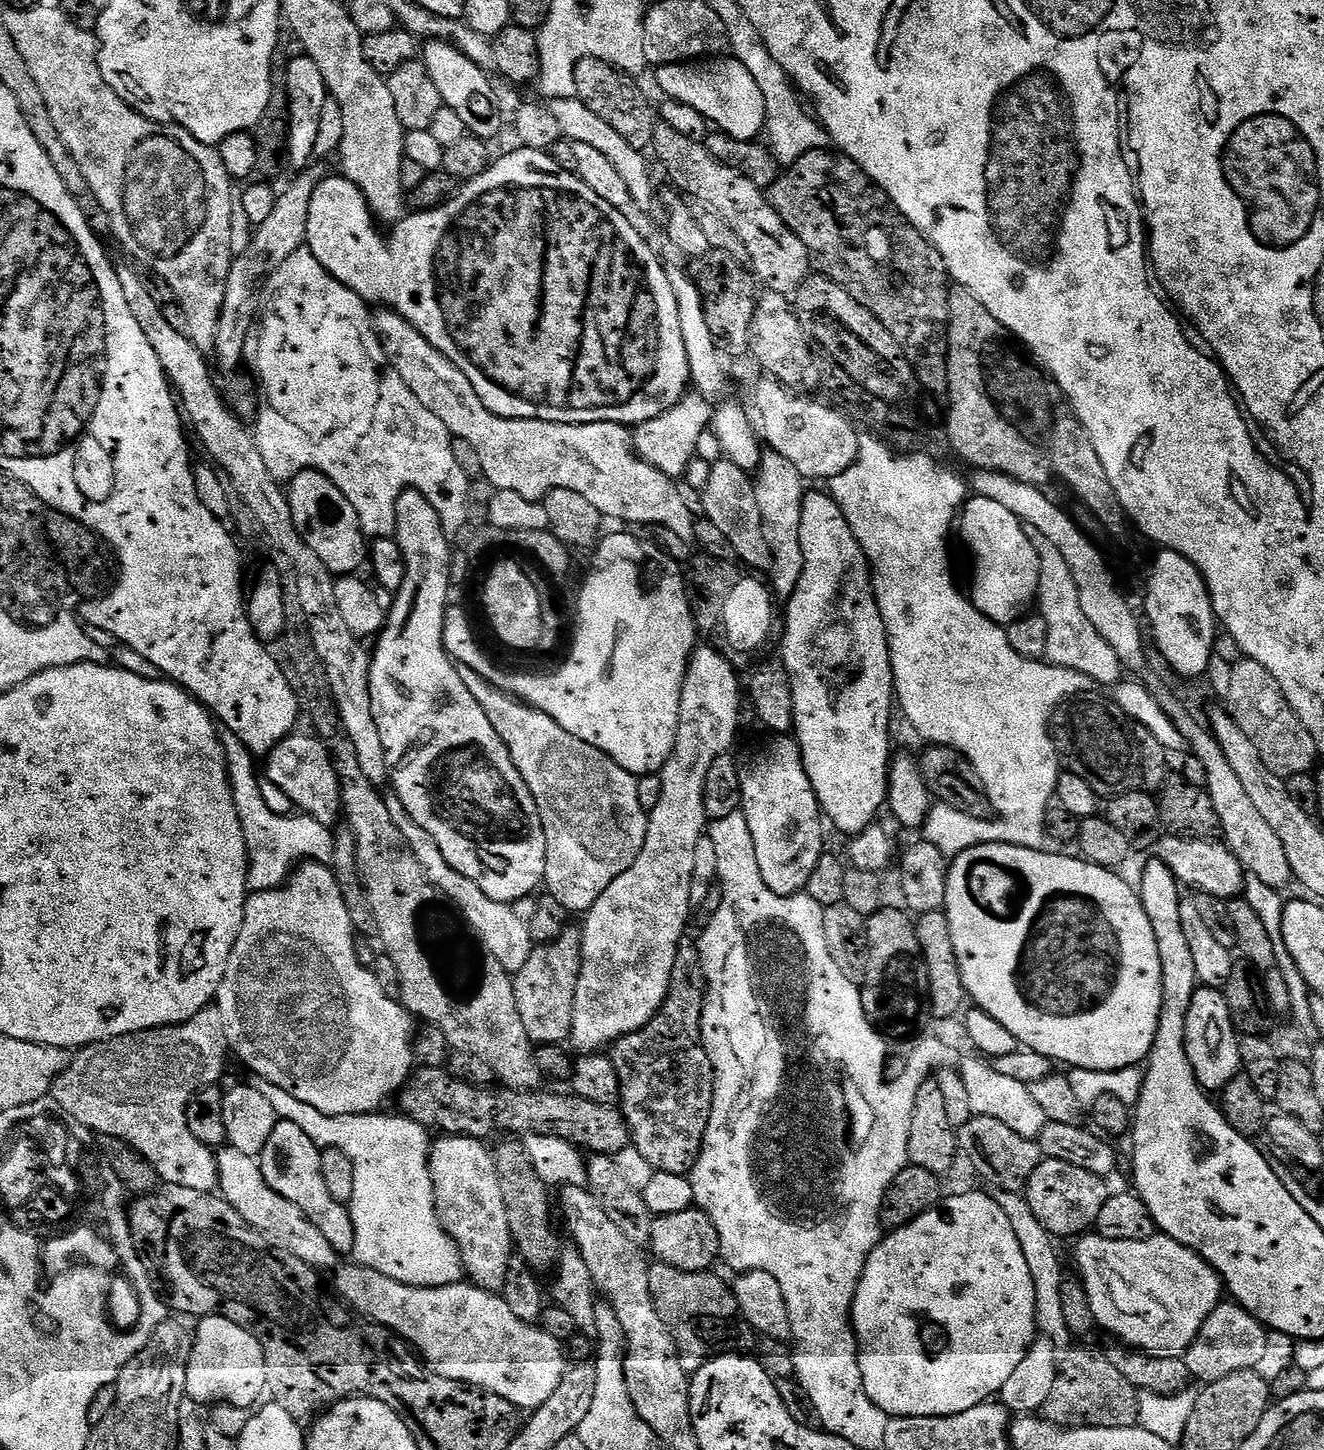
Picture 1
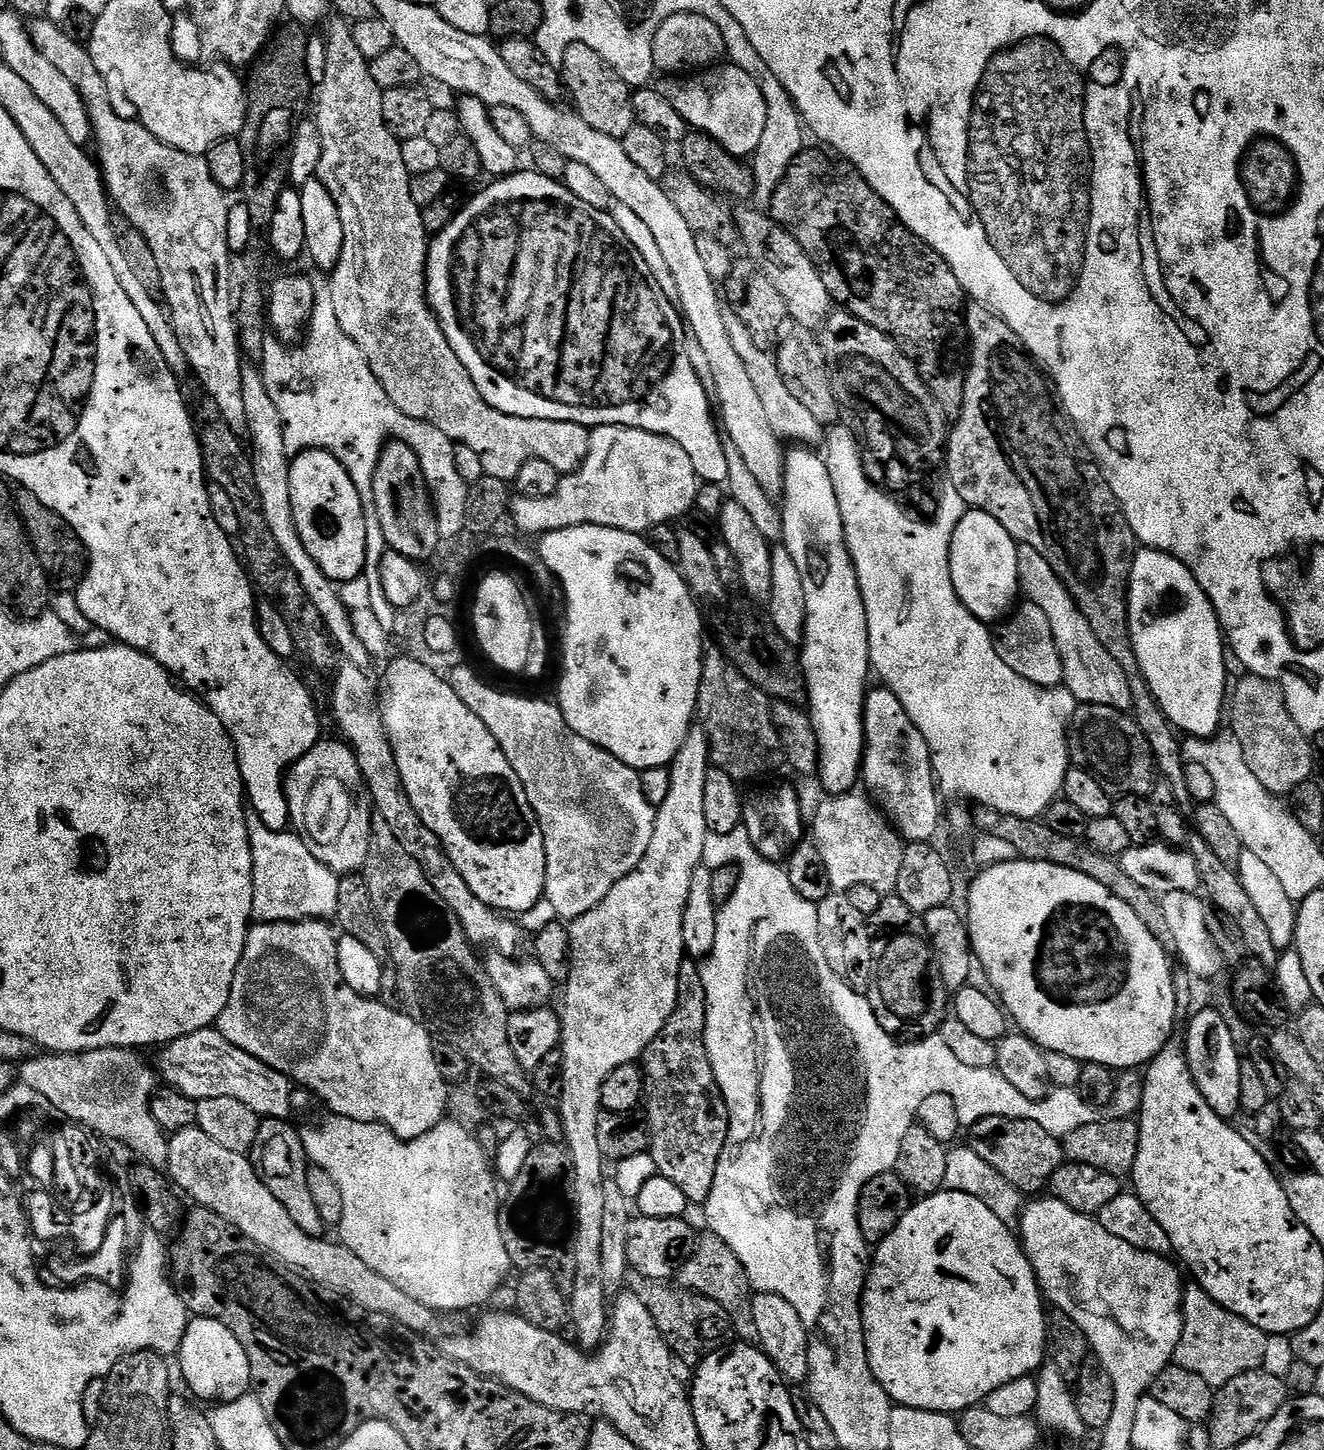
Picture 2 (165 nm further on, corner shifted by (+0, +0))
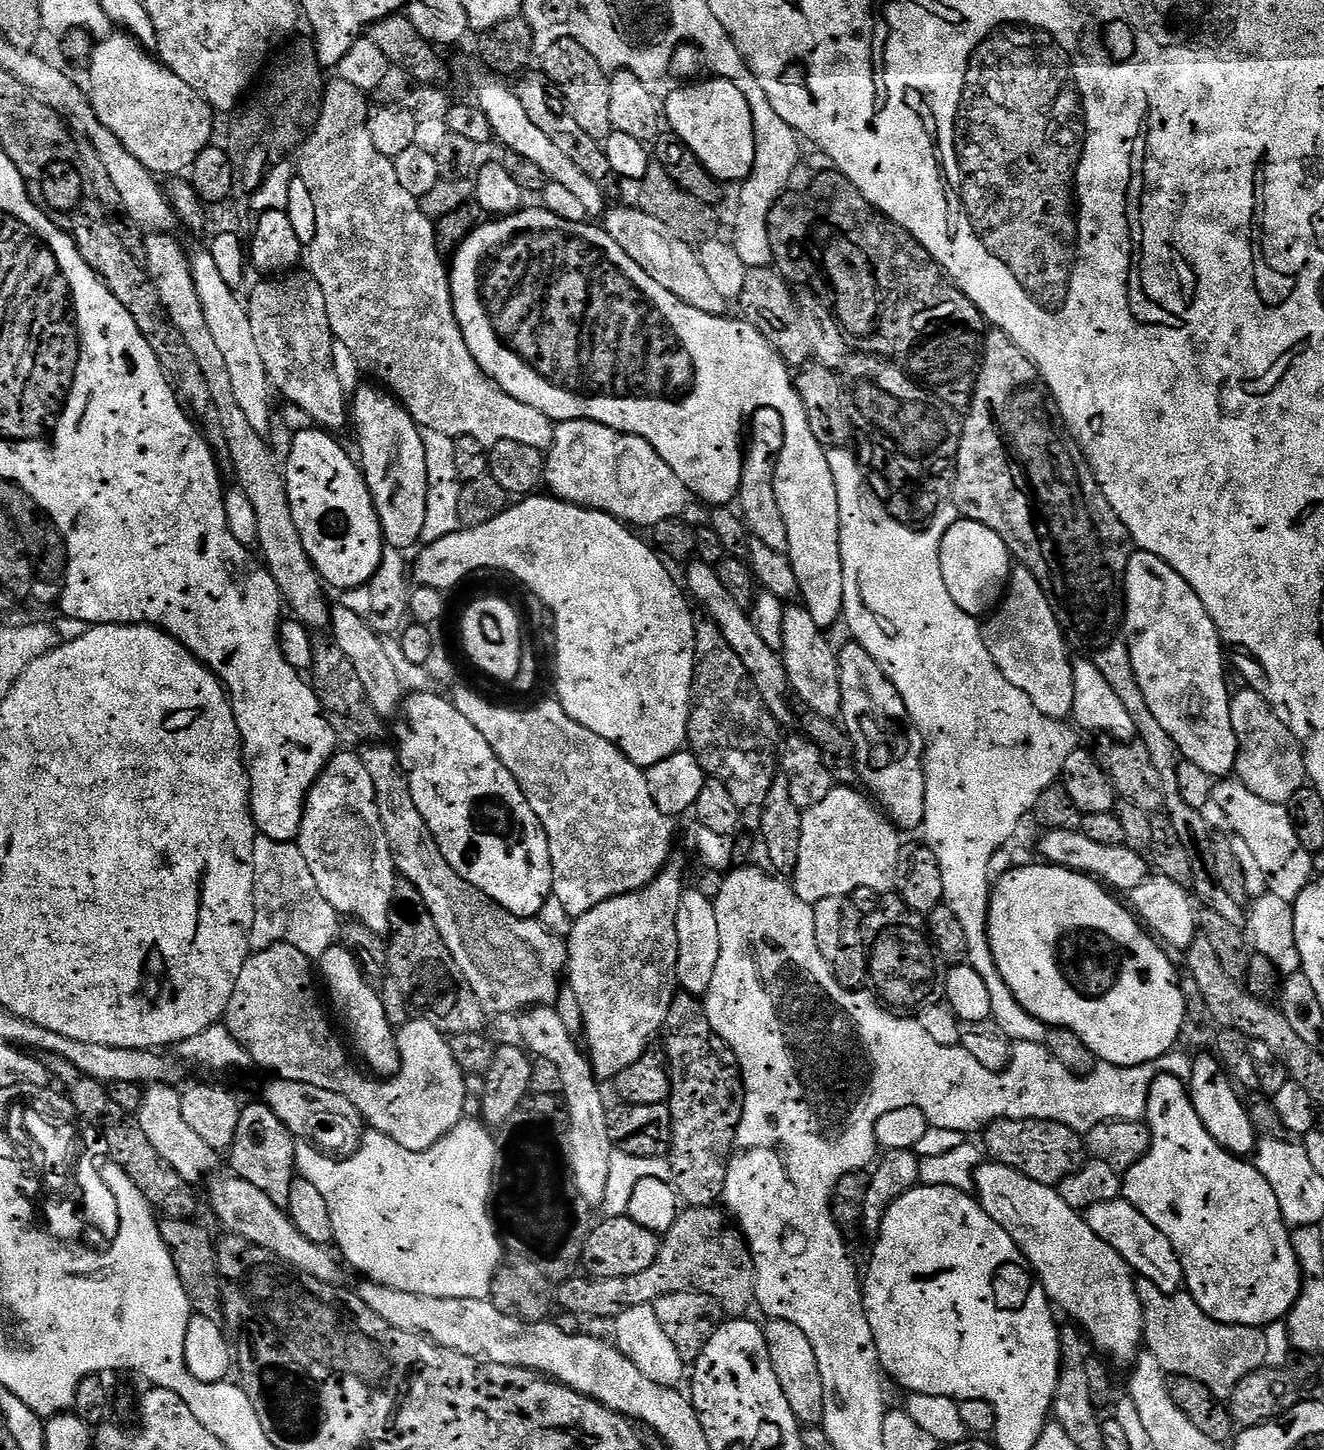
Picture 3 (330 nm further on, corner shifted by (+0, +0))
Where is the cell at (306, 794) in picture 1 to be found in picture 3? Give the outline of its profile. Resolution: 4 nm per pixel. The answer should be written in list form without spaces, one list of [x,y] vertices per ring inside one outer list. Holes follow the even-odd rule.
[[[337,751],[308,791],[298,846],[302,850],[302,858],[306,858],[306,866],[310,866],[310,874],[314,874],[314,882],[318,882],[318,890],[322,890],[322,898],[334,906],[337,914],[387,937],[392,931],[390,910],[398,887],[396,860],[392,857],[390,842],[382,826],[382,814],[378,814],[374,782],[370,782],[370,774],[355,751]]]

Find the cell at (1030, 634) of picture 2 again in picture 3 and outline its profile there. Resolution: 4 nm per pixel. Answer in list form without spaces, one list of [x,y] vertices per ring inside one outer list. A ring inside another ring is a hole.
[[[1013,567],[1006,591],[987,620],[983,625],[986,650],[990,650],[1002,679],[1018,686],[1046,718],[1067,721],[1074,706],[1073,657],[1068,656],[1070,645],[1038,578],[1030,570]]]

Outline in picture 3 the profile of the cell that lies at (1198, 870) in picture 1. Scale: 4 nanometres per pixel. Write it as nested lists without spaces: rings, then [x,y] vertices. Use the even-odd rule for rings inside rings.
[[[1048,830],[1043,835],[1040,852],[1047,863],[1058,868],[1069,868],[1072,872],[1083,872],[1085,876],[1103,882],[1117,893],[1130,894],[1150,875],[1149,861],[1141,853],[1124,846],[1102,846],[1091,838],[1086,838],[1086,834],[1074,830]]]

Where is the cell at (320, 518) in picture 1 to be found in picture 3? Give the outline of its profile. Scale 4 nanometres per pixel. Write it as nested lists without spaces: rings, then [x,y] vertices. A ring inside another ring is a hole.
[[[309,426],[293,436],[296,437],[288,448],[288,461],[282,464],[284,490],[306,554],[329,589],[369,585],[383,560],[386,545],[359,463],[348,457],[331,431]]]

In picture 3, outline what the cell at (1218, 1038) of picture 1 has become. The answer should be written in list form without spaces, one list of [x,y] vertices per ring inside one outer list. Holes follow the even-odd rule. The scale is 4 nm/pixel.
[[[1215,1055],[1196,1056],[1192,1061],[1192,1075],[1187,1078],[1186,1083],[1194,1102],[1194,1110],[1198,1110],[1198,1118],[1202,1118],[1202,1126],[1210,1130],[1210,1138],[1214,1138],[1218,1146],[1222,1146],[1227,1152],[1234,1153],[1235,1156],[1251,1157],[1256,1151],[1258,1137],[1250,1122],[1250,1114],[1242,1096],[1240,1100],[1241,1093],[1237,1085],[1224,1071],[1224,1067],[1220,1065]]]

